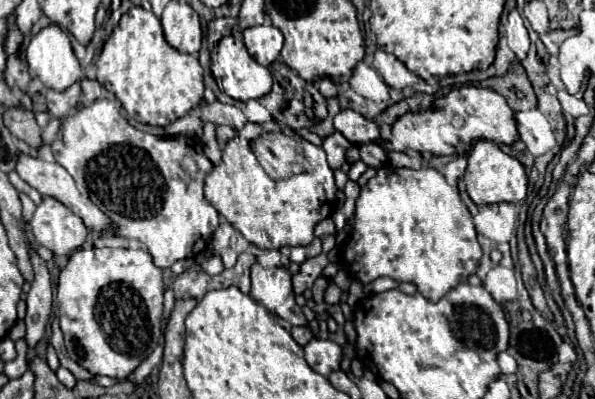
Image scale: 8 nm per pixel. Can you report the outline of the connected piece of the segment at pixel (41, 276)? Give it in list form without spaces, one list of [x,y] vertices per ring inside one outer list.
[[[30,253],[32,265],[34,265],[34,281],[32,289],[26,297],[26,345],[28,349],[34,349],[38,341],[46,333],[46,323],[50,323],[50,311],[52,311],[52,285],[50,285],[50,273],[46,267],[46,261],[38,257],[38,253]]]

